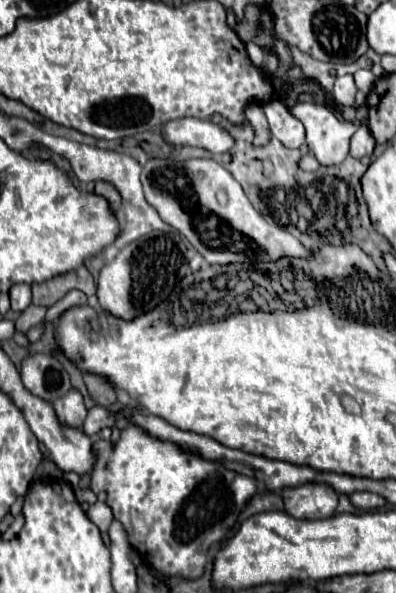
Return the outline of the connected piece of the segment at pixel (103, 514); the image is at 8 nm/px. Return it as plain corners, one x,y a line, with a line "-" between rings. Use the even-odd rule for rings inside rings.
90,506
90,520
92,520
102,532
106,532
108,526
110,526
110,522
114,520
114,518
112,518
112,510
110,510
108,506

